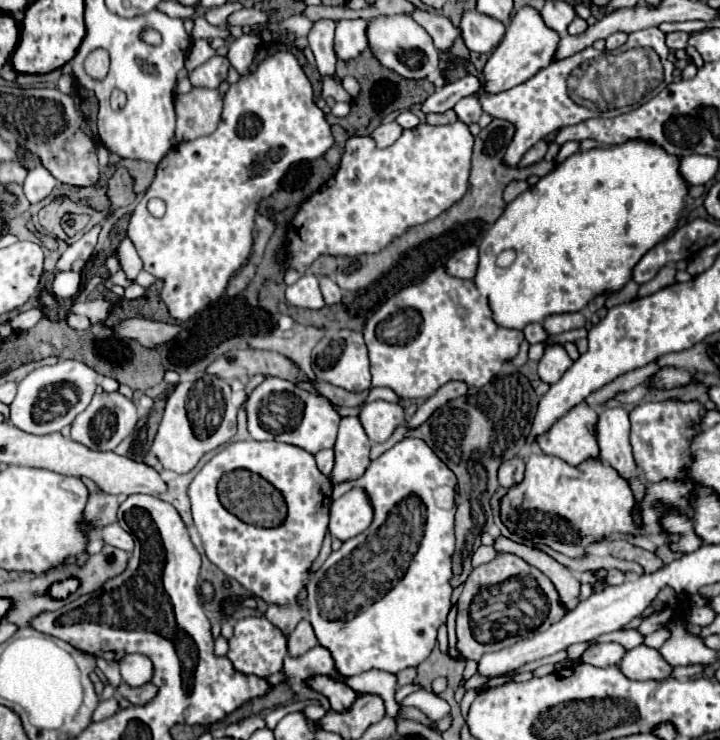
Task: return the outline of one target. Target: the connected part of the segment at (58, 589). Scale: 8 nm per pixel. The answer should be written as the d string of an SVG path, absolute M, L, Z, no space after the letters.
M65 579L65 581L61 581L61 583L55 583L51 589L49 589L49 593L51 593L51 597L55 597L55 599L65 599L69 593L73 593L75 589L79 587L79 581L77 579Z

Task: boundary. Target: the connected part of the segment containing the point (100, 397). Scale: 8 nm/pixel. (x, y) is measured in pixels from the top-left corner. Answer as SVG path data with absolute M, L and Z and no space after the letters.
M97 393L93 395L89 407L79 413L71 427L71 439L77 443L83 443L85 447L93 451L113 451L125 437L129 437L137 427L137 405L123 397L121 393Z

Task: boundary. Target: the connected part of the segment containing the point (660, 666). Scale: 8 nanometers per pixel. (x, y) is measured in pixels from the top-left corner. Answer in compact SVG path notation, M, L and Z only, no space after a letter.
M639 645L627 651L621 661L621 671L635 681L671 679L671 669L673 667L663 659L663 655L647 645Z

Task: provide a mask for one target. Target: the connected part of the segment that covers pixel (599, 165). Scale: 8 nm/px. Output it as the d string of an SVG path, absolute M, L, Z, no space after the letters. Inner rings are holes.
M627 141L623 145L615 145L615 147L597 147L591 149L587 153L577 151L575 155L571 155L569 159L565 159L563 163L559 163L549 175L541 177L539 183L527 189L525 193L521 193L515 201L511 201L505 209L505 213L491 225L491 229L487 231L487 235L481 239L479 243L479 267L477 267L477 275L473 279L473 283L477 285L479 291L487 291L487 299L489 299L489 307L491 307L491 317L497 325L507 327L507 329L523 329L529 323L535 321L543 321L545 317L553 315L553 313L571 313L571 311L581 311L587 307L587 303L603 293L603 291L617 291L623 289L623 285L631 279L631 271L637 265L637 261L651 249L655 247L659 241L663 241L675 227L677 227L677 219L683 211L683 199L687 195L689 185L683 181L683 177L679 175L679 161L665 153L661 147L649 143L649 141ZM503 249L513 249L517 253L517 259L511 267L501 269L495 265L495 257L503 251Z

